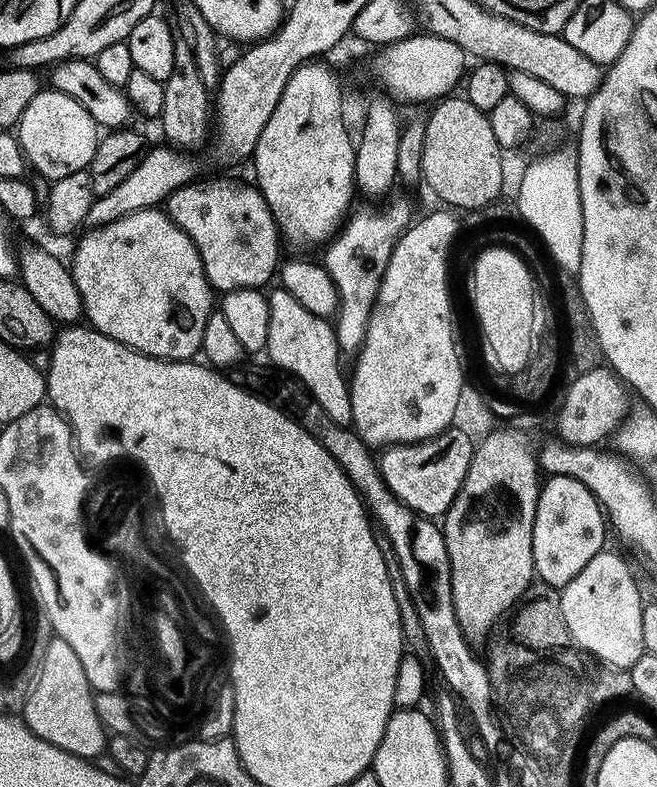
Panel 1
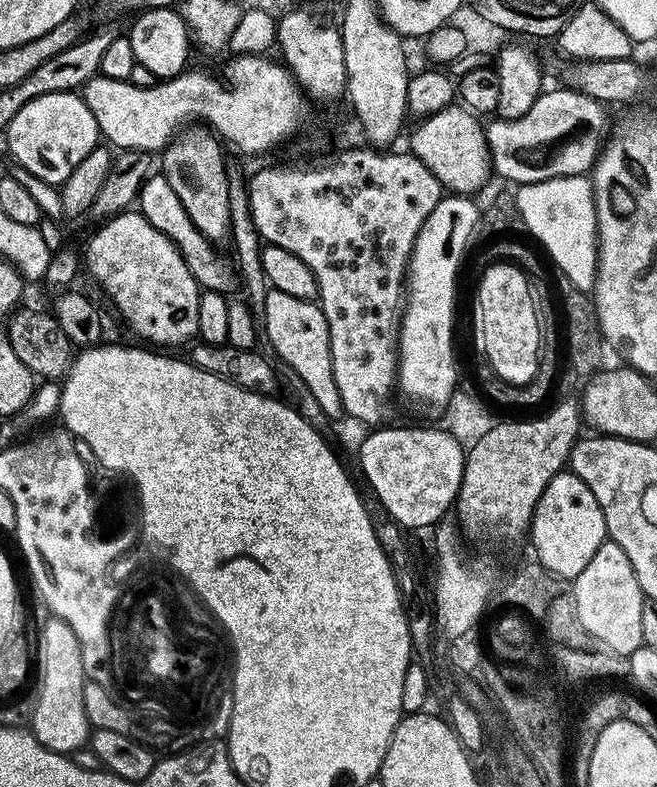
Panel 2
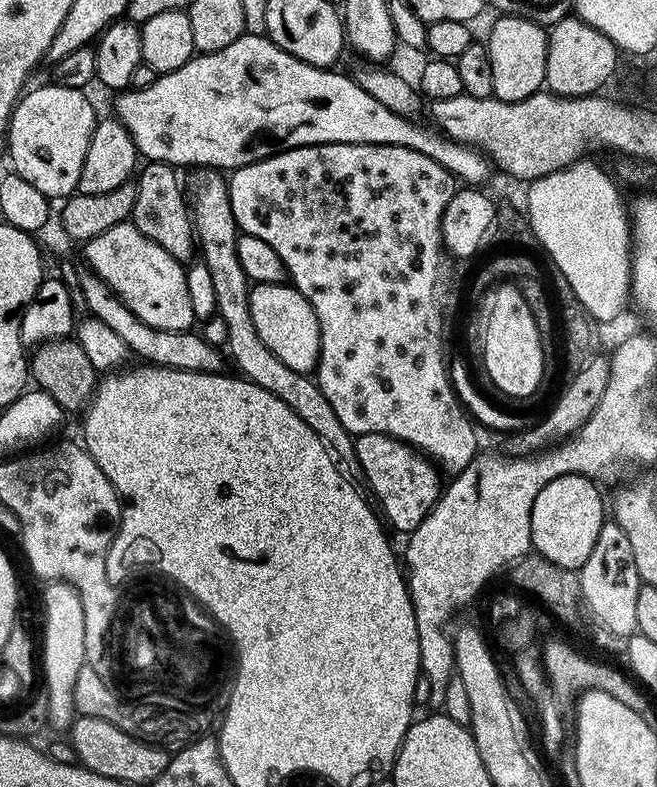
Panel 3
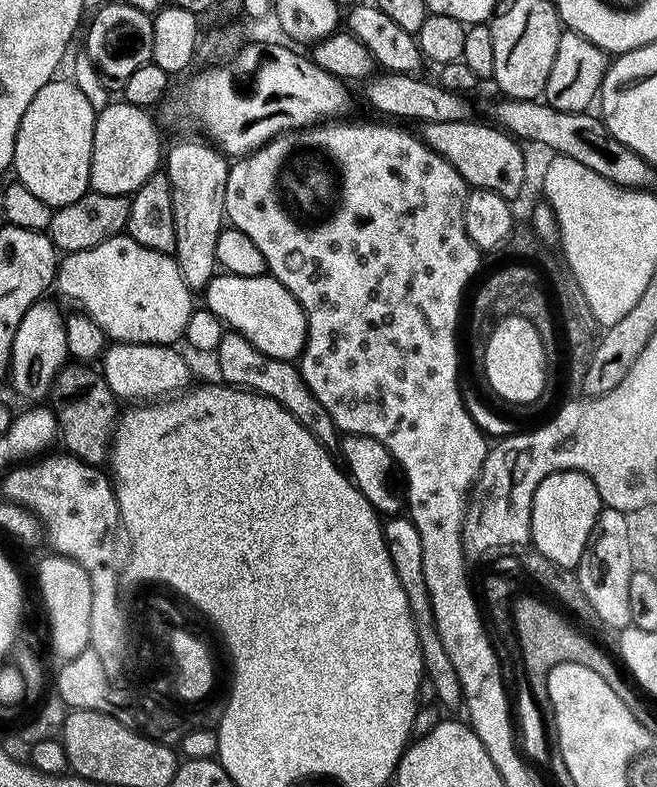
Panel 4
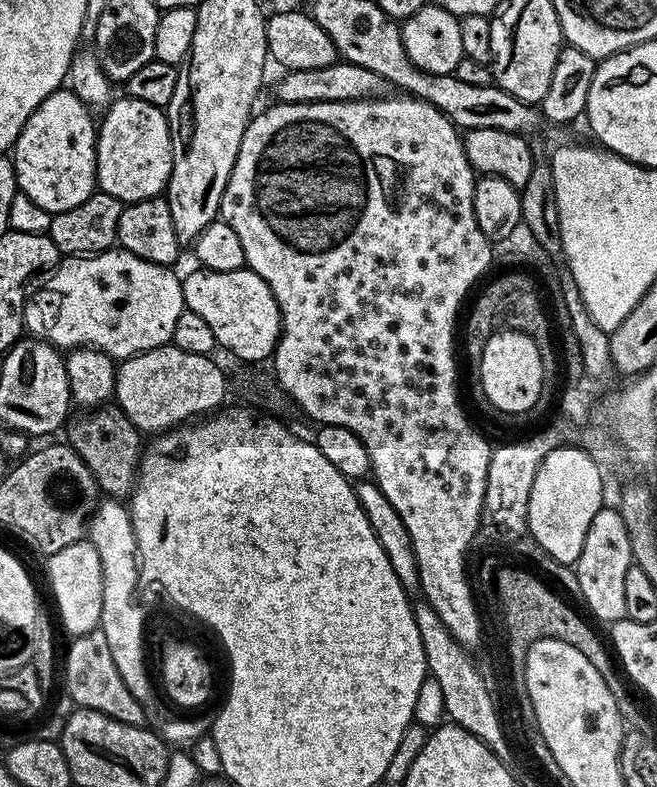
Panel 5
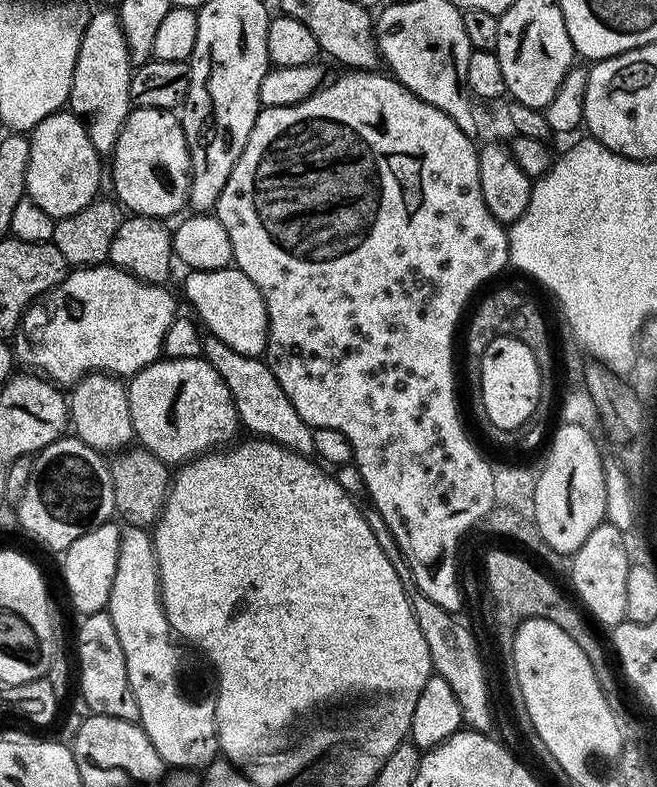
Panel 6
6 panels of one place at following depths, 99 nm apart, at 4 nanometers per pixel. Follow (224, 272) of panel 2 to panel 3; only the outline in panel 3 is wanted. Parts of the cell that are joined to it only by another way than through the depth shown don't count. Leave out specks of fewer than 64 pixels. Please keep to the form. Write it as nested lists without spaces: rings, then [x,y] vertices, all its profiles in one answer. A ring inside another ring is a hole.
[[[155,162],[145,163],[139,169],[138,175],[135,177],[138,198],[134,198],[134,210],[130,223],[143,236],[150,238],[150,242],[162,246],[162,250],[166,250],[166,254],[170,254],[175,260],[188,262],[193,259],[194,225],[190,219],[190,208],[186,203],[185,193],[182,191],[182,180],[180,184],[176,172],[177,169],[171,164]]]

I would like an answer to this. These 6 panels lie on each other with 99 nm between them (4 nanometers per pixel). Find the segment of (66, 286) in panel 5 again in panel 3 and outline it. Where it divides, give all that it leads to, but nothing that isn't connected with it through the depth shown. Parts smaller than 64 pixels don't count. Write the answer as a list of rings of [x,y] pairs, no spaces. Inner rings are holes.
[[[130,222],[110,226],[106,234],[87,241],[87,267],[102,277],[120,300],[146,326],[167,332],[186,332],[193,327],[196,315],[190,306],[190,290],[186,290],[186,268],[162,246],[150,242]]]

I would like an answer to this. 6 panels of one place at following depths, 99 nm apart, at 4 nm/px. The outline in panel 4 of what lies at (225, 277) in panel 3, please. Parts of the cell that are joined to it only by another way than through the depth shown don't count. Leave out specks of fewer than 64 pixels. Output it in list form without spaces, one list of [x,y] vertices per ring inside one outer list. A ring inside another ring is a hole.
[[[231,330],[225,331],[218,342],[214,359],[216,368],[220,371],[219,379],[223,383],[256,392],[260,396],[274,398],[274,402],[278,402],[290,414],[294,414],[294,418],[298,418],[298,422],[302,422],[302,426],[306,426],[306,430],[314,434],[314,438],[323,448],[332,450],[341,443],[342,436],[334,418],[330,418],[330,414],[326,414],[326,406],[322,406],[322,402],[314,398],[310,386],[306,386],[299,367],[293,361],[270,358],[262,354],[262,350],[258,350],[242,333]]]

